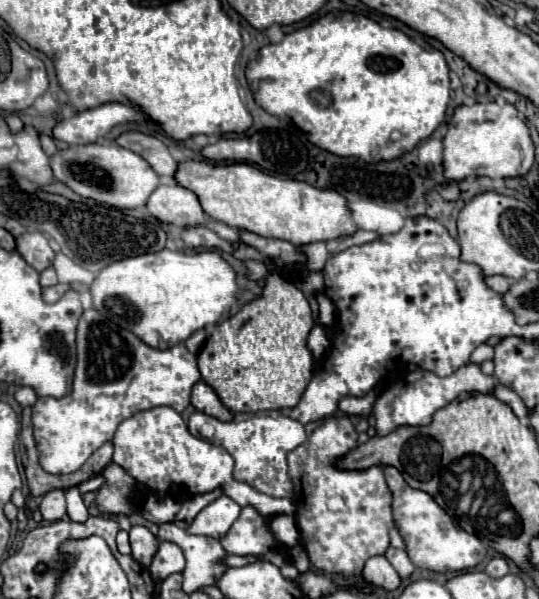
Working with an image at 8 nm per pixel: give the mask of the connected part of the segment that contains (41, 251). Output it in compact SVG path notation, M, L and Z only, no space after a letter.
M27 234L17 238L17 252L37 272L43 272L45 268L49 268L55 258L53 248L49 246L49 240L43 234Z

